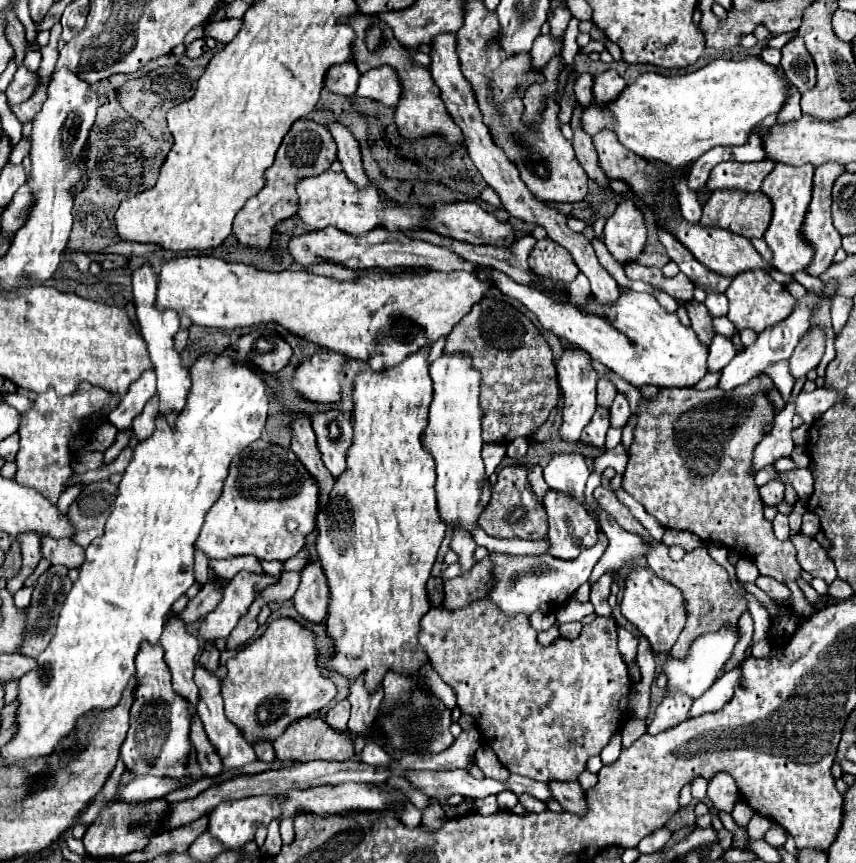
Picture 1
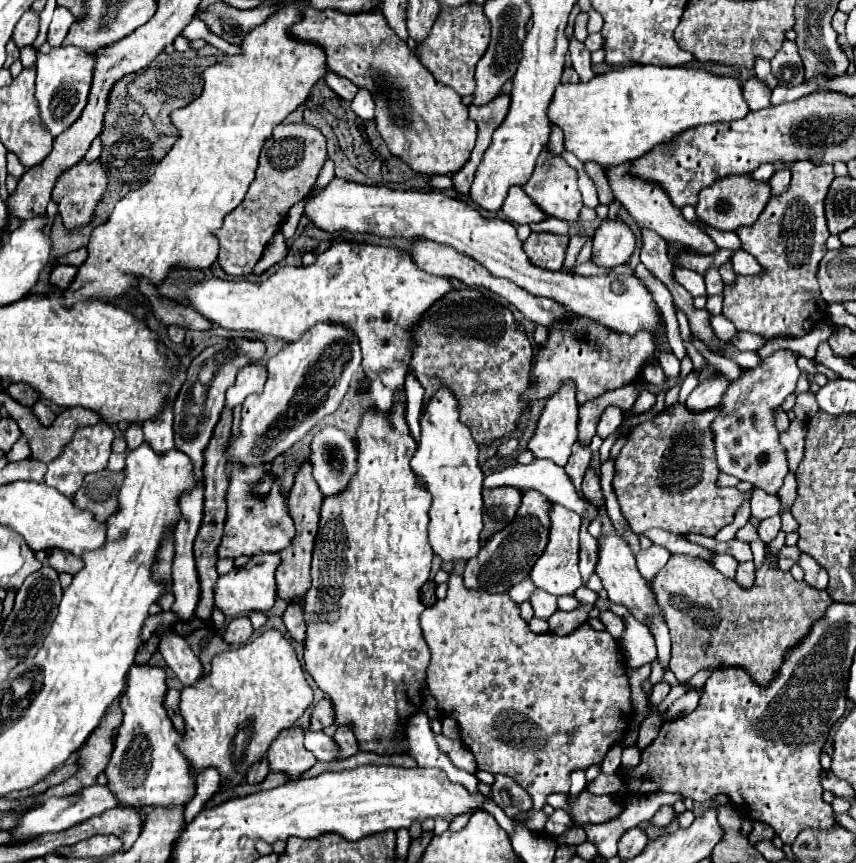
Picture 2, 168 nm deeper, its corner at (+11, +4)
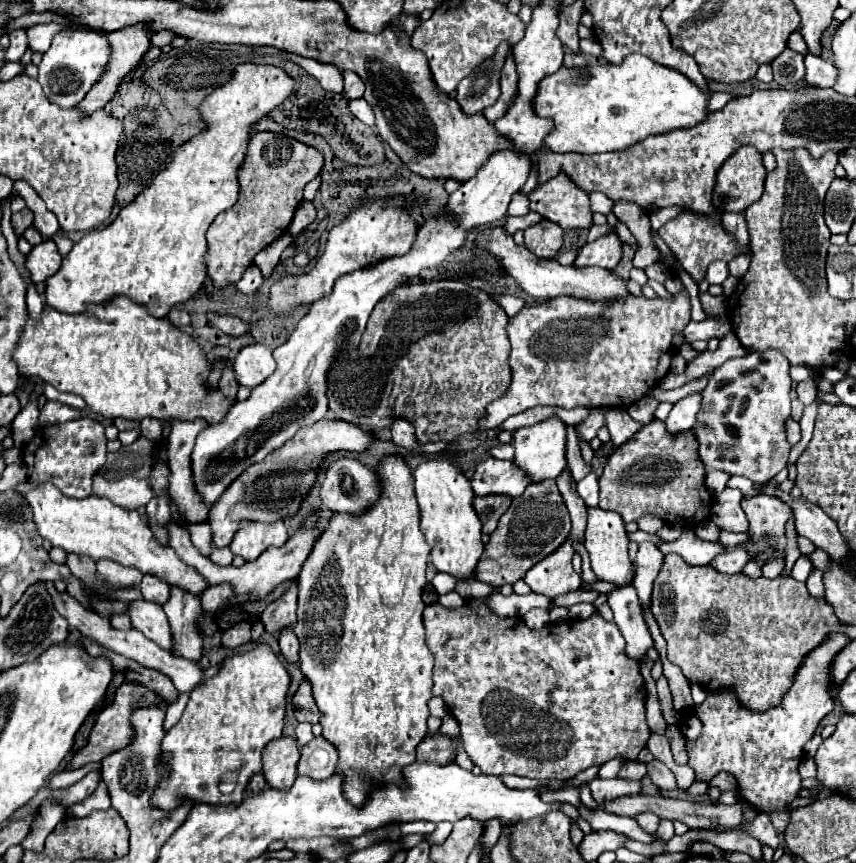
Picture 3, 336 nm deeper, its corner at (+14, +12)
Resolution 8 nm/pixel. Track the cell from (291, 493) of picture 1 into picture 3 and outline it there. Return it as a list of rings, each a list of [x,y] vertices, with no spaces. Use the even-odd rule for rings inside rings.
[[[244,522],[238,534],[234,536],[230,550],[236,556],[242,556],[246,562],[250,562],[256,560],[270,546],[284,546],[288,538],[290,536],[284,522],[276,522],[276,524]]]

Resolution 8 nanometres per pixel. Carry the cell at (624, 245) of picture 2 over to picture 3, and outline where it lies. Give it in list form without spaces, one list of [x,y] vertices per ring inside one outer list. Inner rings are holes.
[[[610,232],[598,238],[596,242],[588,242],[584,248],[580,248],[574,266],[578,268],[600,266],[606,270],[614,270],[620,258],[622,258],[622,242],[614,232]]]

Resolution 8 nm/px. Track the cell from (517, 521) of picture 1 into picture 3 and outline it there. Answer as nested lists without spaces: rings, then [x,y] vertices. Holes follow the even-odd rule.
[[[478,496],[478,498],[474,498],[472,506],[474,506],[478,518],[482,520],[482,532],[492,534],[498,524],[498,518],[510,506],[510,498],[508,496]]]

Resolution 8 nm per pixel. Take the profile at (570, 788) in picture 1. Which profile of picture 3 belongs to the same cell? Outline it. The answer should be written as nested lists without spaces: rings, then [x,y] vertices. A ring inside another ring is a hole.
[[[634,794],[634,796],[622,796],[612,802],[604,804],[606,812],[620,814],[620,816],[630,816],[636,818],[640,812],[654,812],[660,818],[670,818],[670,820],[680,820],[688,824],[692,830],[734,830],[742,822],[742,810],[740,804],[724,806],[724,804],[694,804],[688,800],[672,800],[672,798],[662,798],[662,796],[650,796],[650,794]]]

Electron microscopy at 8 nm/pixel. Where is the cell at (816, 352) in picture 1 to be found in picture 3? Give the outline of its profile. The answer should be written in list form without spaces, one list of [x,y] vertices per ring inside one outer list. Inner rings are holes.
[[[756,352],[756,354],[746,354],[742,358],[734,358],[734,360],[728,360],[726,364],[722,364],[720,368],[714,370],[714,374],[710,376],[708,380],[708,386],[702,390],[702,406],[700,406],[700,412],[698,412],[698,418],[696,418],[696,424],[694,424],[694,434],[696,434],[696,440],[698,440],[698,454],[700,454],[700,460],[706,468],[716,468],[716,470],[722,470],[730,476],[744,476],[744,478],[750,478],[752,482],[768,482],[772,480],[780,470],[786,468],[786,462],[788,462],[788,452],[790,452],[790,444],[786,440],[786,420],[790,418],[790,388],[792,388],[792,380],[790,380],[790,362],[780,354],[780,352]]]

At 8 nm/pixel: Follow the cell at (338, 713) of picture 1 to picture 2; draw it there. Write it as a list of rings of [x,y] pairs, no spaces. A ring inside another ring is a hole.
[[[325,696],[313,708],[313,714],[311,714],[311,730],[315,730],[315,732],[317,730],[325,730],[331,724],[335,724],[335,710],[333,710],[333,702]]]

